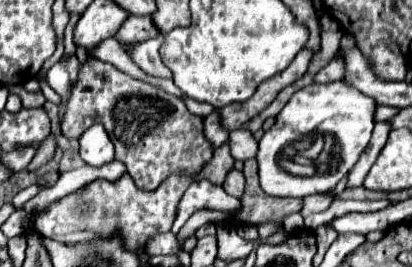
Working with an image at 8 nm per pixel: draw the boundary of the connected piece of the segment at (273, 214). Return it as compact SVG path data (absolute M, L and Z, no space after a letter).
M248 159L244 163L246 175L246 193L240 199L242 211L236 215L236 225L262 225L262 223L284 223L284 217L290 213L300 213L304 201L302 199L278 199L266 195L258 183L258 163L256 159Z

